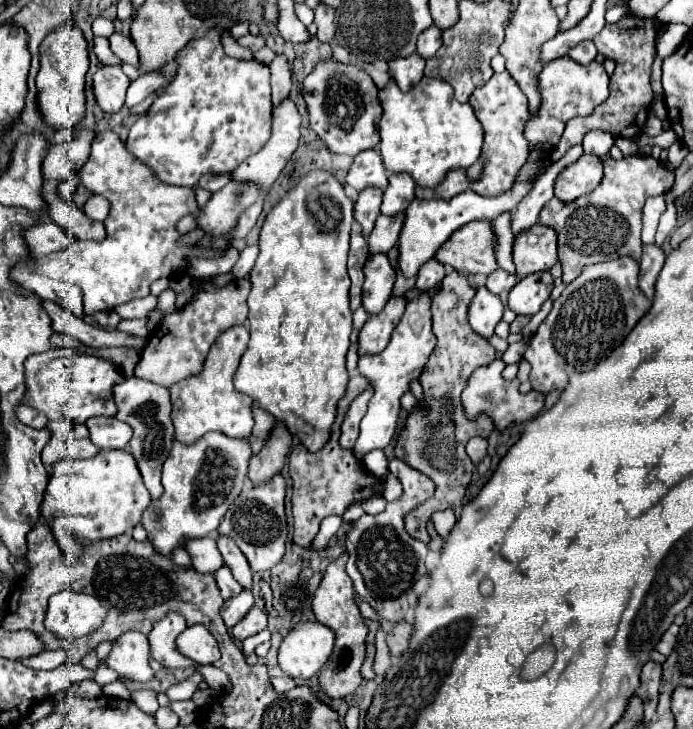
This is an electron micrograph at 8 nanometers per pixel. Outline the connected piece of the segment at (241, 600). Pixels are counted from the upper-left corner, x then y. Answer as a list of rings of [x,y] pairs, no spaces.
[[[242,590],[238,596],[226,600],[224,606],[222,606],[222,612],[220,612],[224,624],[228,628],[236,626],[248,614],[248,610],[252,608],[252,604],[254,604],[254,598],[252,598],[250,590]]]

